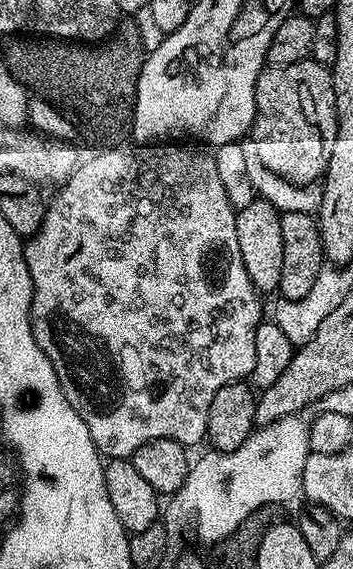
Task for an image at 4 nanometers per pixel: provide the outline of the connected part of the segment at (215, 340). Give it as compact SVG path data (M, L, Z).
M120 144L92 153L95 155L88 162L87 159L80 161L78 168L73 172L73 176L69 176L69 180L54 191L55 199L50 199L47 202L47 211L43 214L41 228L36 234L32 234L30 238L26 239L23 247L25 264L29 268L29 276L33 284L33 296L31 297L33 336L37 340L41 352L45 352L45 356L49 356L49 364L53 364L53 372L57 372L57 380L65 392L67 402L73 404L73 408L77 408L77 416L81 416L81 420L85 420L85 428L89 428L89 436L93 436L93 444L99 450L100 455L111 460L116 458L130 459L131 455L137 452L137 448L141 448L146 442L161 440L162 438L177 440L184 448L191 448L194 442L200 441L202 443L207 436L207 417L209 416L209 404L213 404L213 396L217 396L217 392L221 392L221 388L225 388L225 384L250 379L257 356L257 328L265 318L263 306L259 303L261 295L255 289L253 280L249 280L249 272L245 272L245 260L241 260L241 248L237 245L237 224L235 223L237 211L229 204L229 196L225 196L225 187L221 184L221 179L217 177L217 164L214 157L210 153L202 154L199 150L190 150L187 146L175 146L179 145Z

